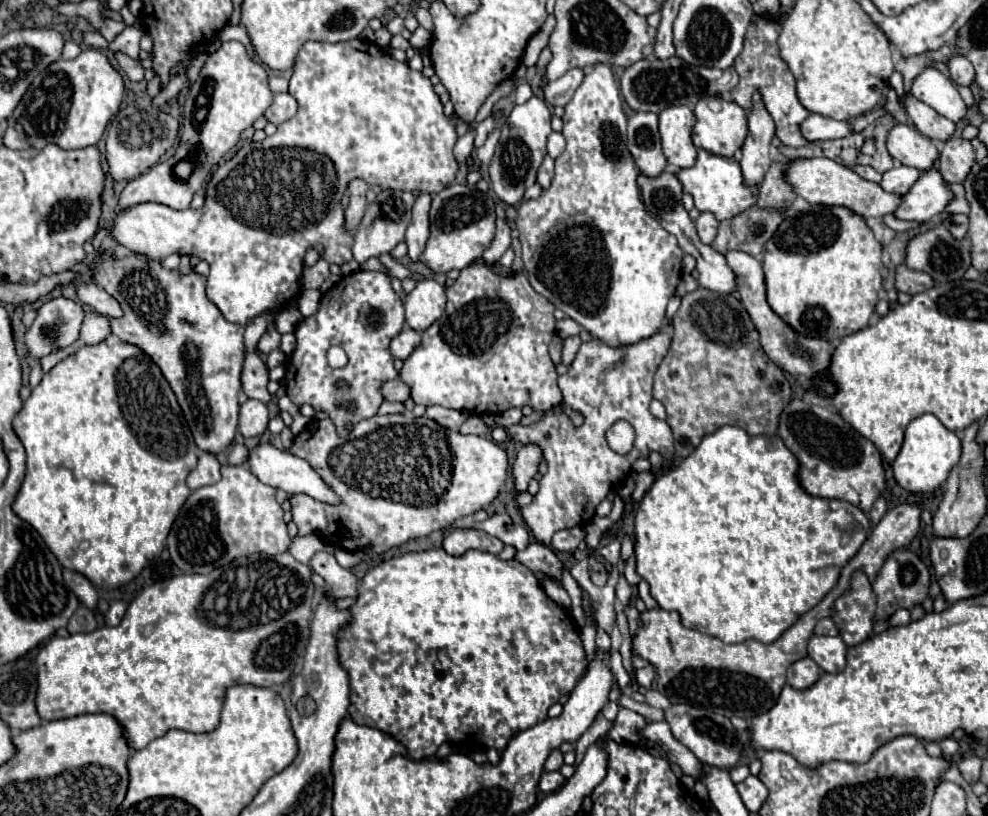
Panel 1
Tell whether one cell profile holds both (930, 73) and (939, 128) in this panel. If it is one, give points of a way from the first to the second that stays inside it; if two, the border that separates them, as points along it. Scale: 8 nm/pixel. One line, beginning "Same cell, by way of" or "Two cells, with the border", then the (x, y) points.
Two cells, with the border (909, 93), (914, 95), (919, 101), (932, 107), (939, 115), (943, 115), (943, 117), (950, 119), (956, 124)

